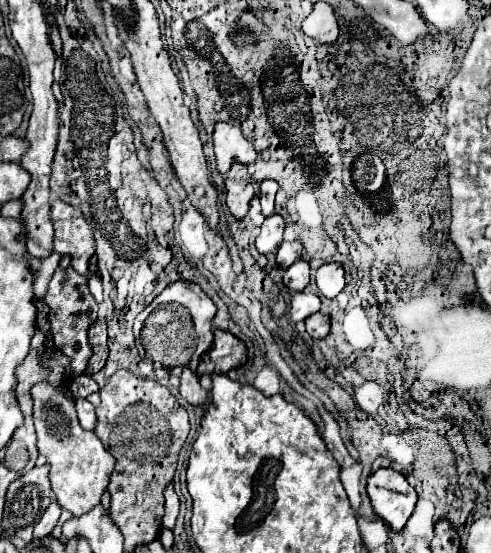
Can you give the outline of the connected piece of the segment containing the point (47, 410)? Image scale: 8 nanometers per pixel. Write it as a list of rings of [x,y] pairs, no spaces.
[[[41,352],[41,362],[53,370],[53,378],[49,378],[49,384],[33,386],[33,418],[37,430],[37,448],[39,454],[43,454],[51,464],[49,480],[57,502],[61,504],[61,508],[73,512],[73,516],[81,516],[101,502],[101,496],[115,470],[115,458],[111,452],[105,450],[95,432],[83,430],[79,426],[75,402],[65,398],[63,394],[57,394],[57,390],[61,390],[61,382],[65,382],[63,378],[71,376],[69,358],[61,352]]]

